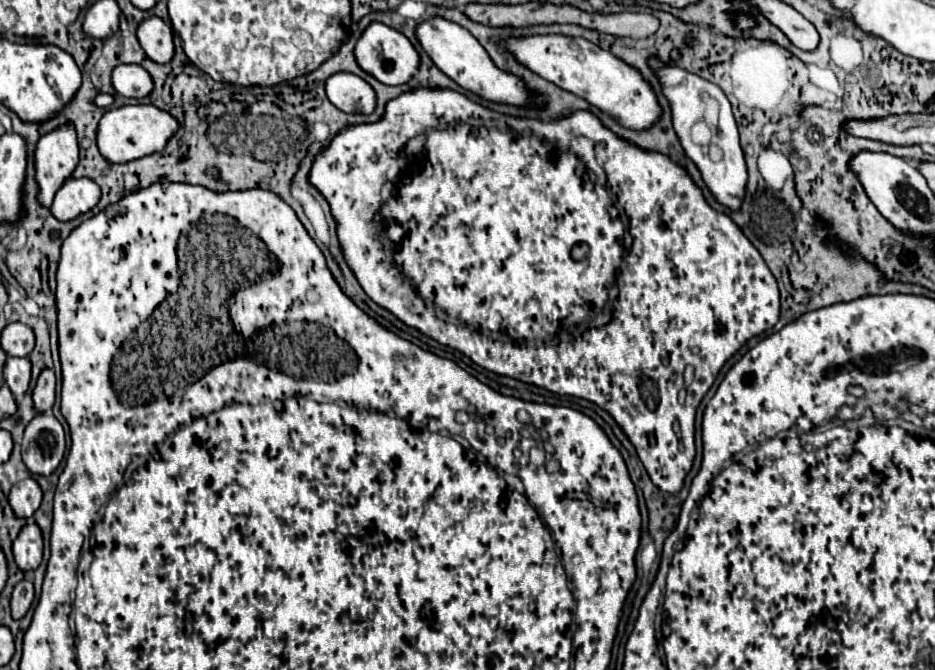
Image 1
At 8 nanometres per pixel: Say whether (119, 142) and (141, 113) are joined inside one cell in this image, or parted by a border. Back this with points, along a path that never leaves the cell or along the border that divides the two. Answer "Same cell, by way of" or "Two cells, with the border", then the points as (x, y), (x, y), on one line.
Same cell, by way of (119, 141), (138, 123)

